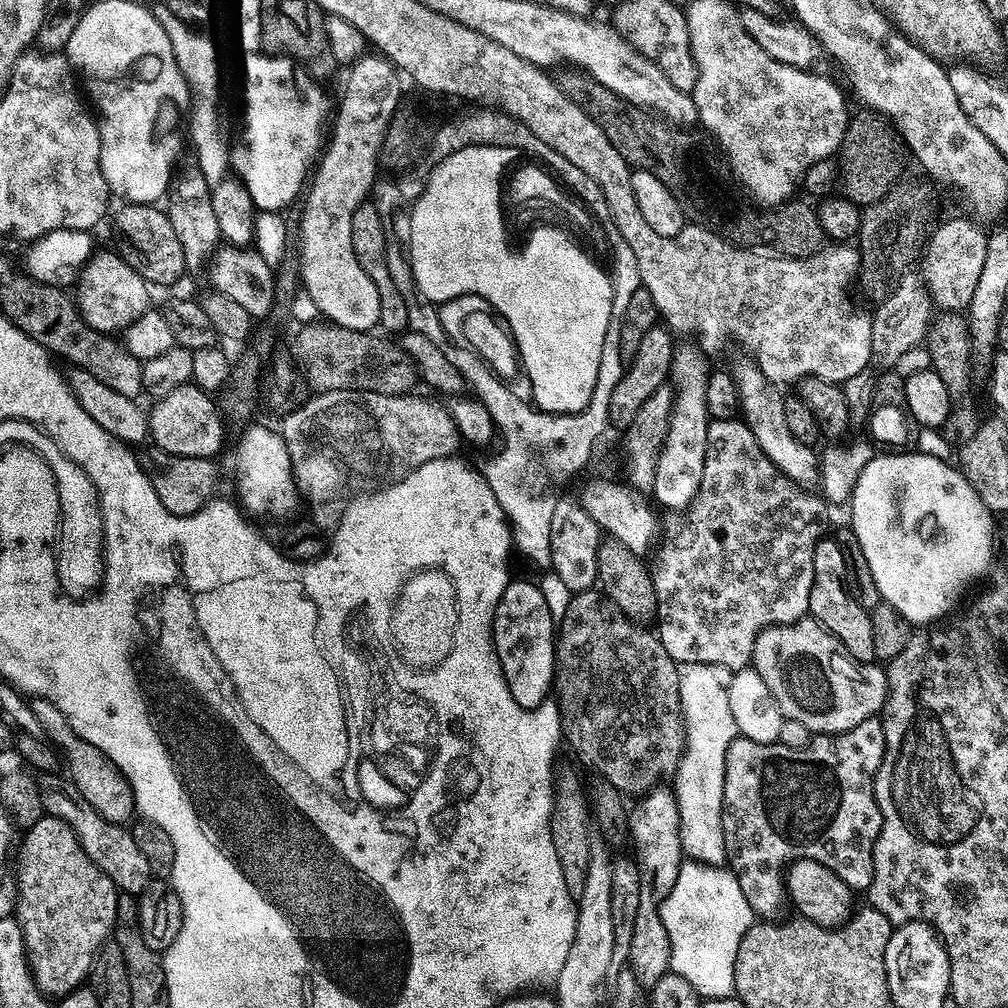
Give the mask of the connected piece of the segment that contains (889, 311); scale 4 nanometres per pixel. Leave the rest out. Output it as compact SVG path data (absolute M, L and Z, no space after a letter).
M905 270L900 273L894 287L883 301L877 303L872 313L872 356L871 367L876 370L888 370L896 365L898 358L906 354L906 350L921 347L925 343L928 330L932 327L934 319L934 305L932 296L928 293L928 285L925 283L923 275L919 271Z

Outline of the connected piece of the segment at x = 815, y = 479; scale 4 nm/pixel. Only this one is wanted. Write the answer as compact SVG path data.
M755 379L749 382L748 388L746 384L746 390L741 391L740 394L740 416L744 424L754 434L754 438L758 441L763 453L774 462L776 468L792 483L802 488L819 485L819 455L811 445L798 443L787 428L786 417L782 409L784 405L783 393L765 388L761 379Z

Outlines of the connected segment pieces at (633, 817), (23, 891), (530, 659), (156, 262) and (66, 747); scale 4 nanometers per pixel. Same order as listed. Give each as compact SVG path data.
M654 790L639 801L637 808L631 809L628 818L630 842L636 846L634 863L640 870L640 901L638 902L638 922L634 922L634 935L630 941L628 964L640 984L651 986L670 970L672 947L666 934L666 926L660 917L660 904L674 890L682 867L680 850L680 815L676 797L671 791Z
M44 815L23 833L24 841L18 844L16 874L15 919L24 931L24 944L28 947L28 961L32 975L41 992L49 998L65 996L81 987L89 979L92 962L102 945L113 935L116 927L116 897L118 889L110 878L82 850L74 830L57 816Z
M513 579L506 586L492 619L492 645L502 666L506 686L514 694L514 702L523 708L536 708L549 699L552 675L558 672L554 612L536 584Z
M151 204L119 205L116 212L116 236L120 239L119 255L149 285L172 284L180 275L185 275L184 251L182 242L178 242L178 234L174 234L174 226L170 226L170 218L163 207Z
M32 696L30 703L34 710L34 718L38 718L38 722L42 722L45 737L62 752L64 750L71 772L69 773L70 779L72 785L78 790L78 794L82 794L82 798L86 798L86 802L90 802L90 806L94 806L94 810L98 810L98 814L102 814L102 818L106 818L106 822L127 825L136 812L134 794L128 780L105 759L98 749L86 743L68 725L68 719L64 717L62 710L58 710L58 706L54 706L54 702L41 696Z

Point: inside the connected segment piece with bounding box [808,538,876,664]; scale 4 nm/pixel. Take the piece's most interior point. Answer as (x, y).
(830, 604)

